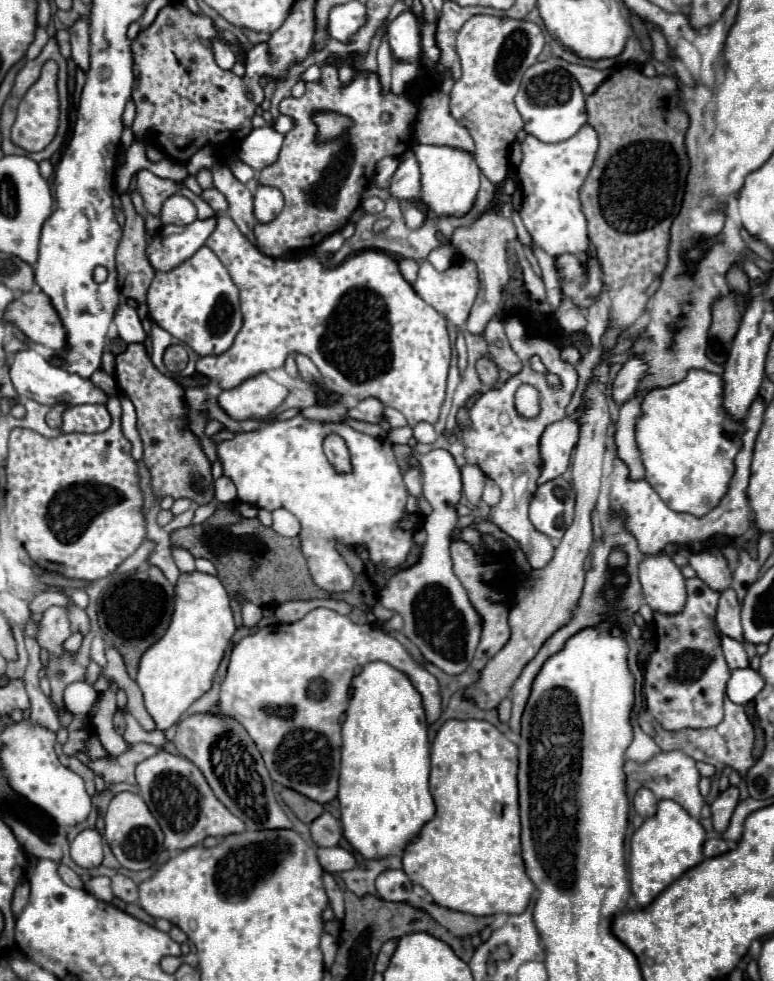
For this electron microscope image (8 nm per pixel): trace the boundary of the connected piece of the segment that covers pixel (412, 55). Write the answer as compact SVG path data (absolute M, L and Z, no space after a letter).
M405 10L401 12L387 28L387 38L395 62L417 62L421 52L421 34L419 18Z

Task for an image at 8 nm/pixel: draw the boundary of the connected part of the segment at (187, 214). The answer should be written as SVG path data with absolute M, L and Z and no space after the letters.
M175 194L163 202L161 222L163 224L191 224L197 220L197 210L193 202L181 194Z

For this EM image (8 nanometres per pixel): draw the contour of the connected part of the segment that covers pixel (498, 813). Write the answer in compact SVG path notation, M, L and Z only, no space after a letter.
M447 720L431 746L429 790L437 814L403 852L403 870L411 882L423 886L437 906L473 914L521 914L535 890L525 874L519 844L519 792L517 792L517 746L485 720Z

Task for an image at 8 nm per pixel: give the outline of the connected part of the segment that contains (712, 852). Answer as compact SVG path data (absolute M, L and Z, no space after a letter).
M711 838L711 840L707 840L705 846L703 846L703 854L705 854L705 858L721 856L721 854L725 854L727 850L729 850L729 846L727 846L727 842L725 842L723 838Z

